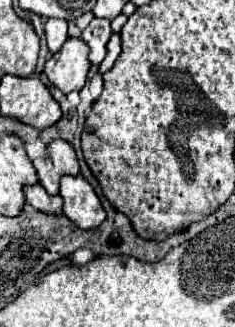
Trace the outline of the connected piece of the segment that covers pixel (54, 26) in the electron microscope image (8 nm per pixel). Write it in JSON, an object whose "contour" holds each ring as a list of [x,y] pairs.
{"contour":[[[49,18],[45,22],[45,38],[47,38],[47,46],[49,46],[51,54],[59,52],[59,48],[67,40],[67,22],[63,22],[59,18]]]}

